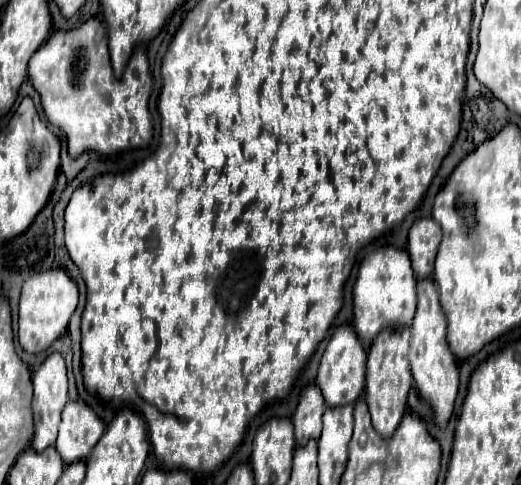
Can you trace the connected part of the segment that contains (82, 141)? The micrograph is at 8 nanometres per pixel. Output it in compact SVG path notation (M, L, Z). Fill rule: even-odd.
M89 20L75 30L55 32L29 60L27 78L41 96L47 120L65 132L67 152L75 160L85 152L111 156L131 148L149 146L153 138L153 116L149 112L151 74L143 50L135 54L135 66L125 72L125 80L113 76L107 52L107 26L101 20ZM77 52L85 52L85 72L73 82L69 66Z

